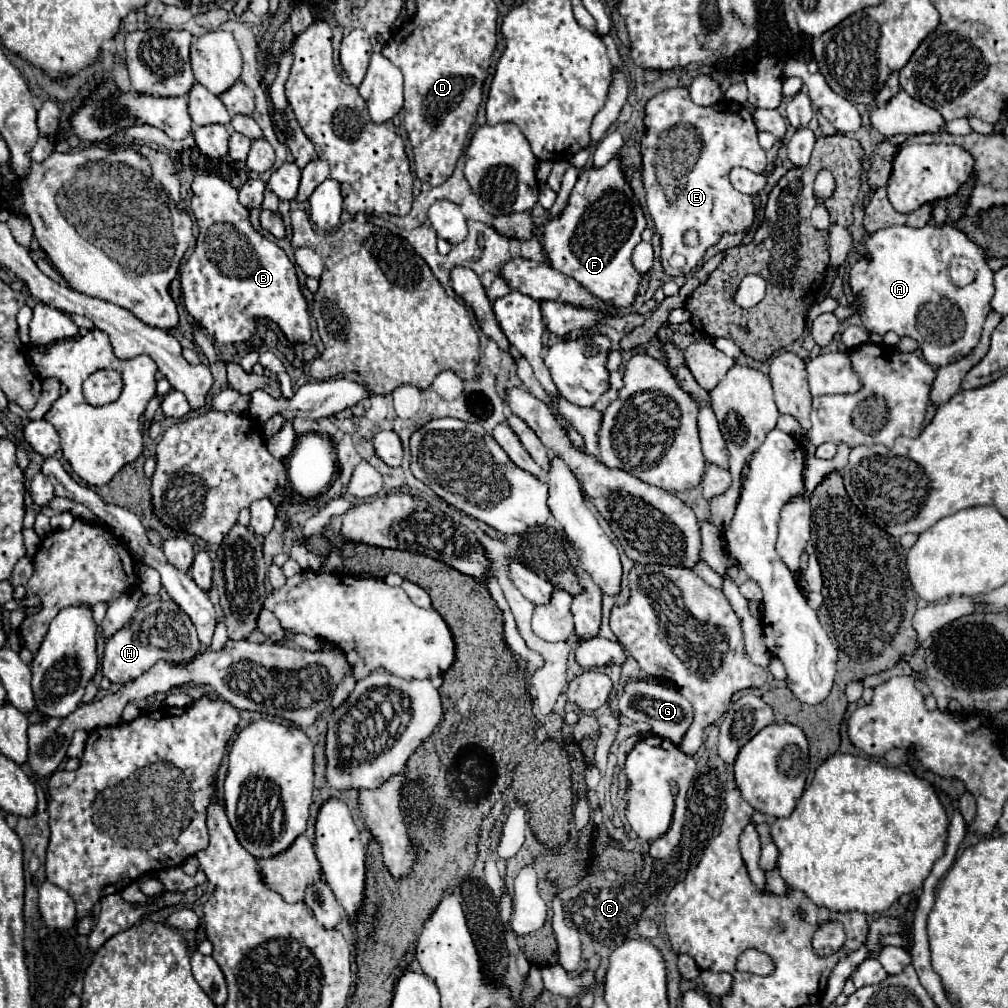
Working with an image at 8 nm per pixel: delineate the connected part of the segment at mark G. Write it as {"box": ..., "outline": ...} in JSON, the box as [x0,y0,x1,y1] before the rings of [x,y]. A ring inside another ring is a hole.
{"box":[618,678,694,744],"outline":[[[632,678],[626,682],[624,690],[618,696],[618,712],[620,712],[620,716],[626,716],[634,722],[650,724],[654,734],[668,738],[674,744],[680,744],[680,740],[684,738],[684,734],[688,732],[688,728],[694,720],[692,704],[676,688],[662,690],[660,684],[646,682],[646,680],[632,680]]]}

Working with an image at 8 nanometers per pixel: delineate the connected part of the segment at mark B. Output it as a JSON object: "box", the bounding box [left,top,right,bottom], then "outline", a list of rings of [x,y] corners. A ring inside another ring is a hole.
{"box":[180,174,312,344],"outline":[[[215,174],[197,175],[192,182],[190,208],[200,228],[196,248],[186,260],[184,270],[180,274],[180,290],[190,316],[218,344],[238,344],[248,340],[254,334],[254,318],[268,318],[276,322],[290,344],[308,344],[312,338],[312,328],[308,304],[298,288],[296,268],[282,248],[278,248],[274,242],[260,236],[252,228],[250,212],[242,208],[242,204],[238,204],[238,190]]]}

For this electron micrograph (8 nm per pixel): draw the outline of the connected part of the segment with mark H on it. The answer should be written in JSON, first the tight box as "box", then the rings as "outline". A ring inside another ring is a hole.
{"box":[102,600,200,684],"outline":[[[152,600],[136,610],[134,624],[130,628],[122,628],[110,636],[102,658],[102,674],[114,684],[126,684],[150,670],[156,660],[186,662],[198,652],[200,640],[196,636],[196,628],[192,620],[178,608],[178,604],[174,600]]]}

